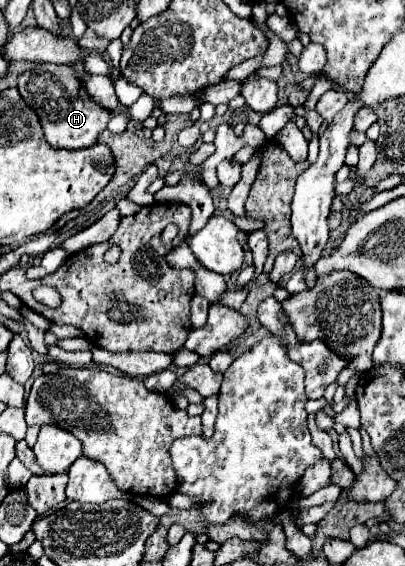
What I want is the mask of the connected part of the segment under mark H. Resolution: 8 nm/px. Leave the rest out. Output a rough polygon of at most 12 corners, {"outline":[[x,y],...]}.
{"outline":[[35,64],[17,88],[53,148],[93,146],[113,116],[71,66]]}

